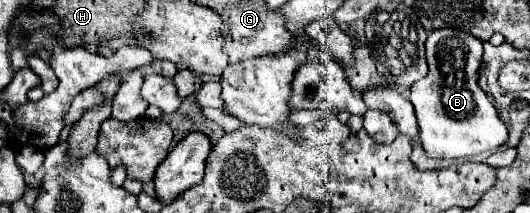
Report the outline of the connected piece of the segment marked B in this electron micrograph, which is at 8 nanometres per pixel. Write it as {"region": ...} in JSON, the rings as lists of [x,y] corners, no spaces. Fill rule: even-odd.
{"region":[[[436,30],[428,34],[426,58],[430,72],[410,88],[408,96],[416,110],[418,138],[426,156],[434,160],[466,158],[502,146],[508,138],[508,130],[478,86],[482,40],[462,30]],[[458,70],[464,72],[462,80],[456,78]]]}

